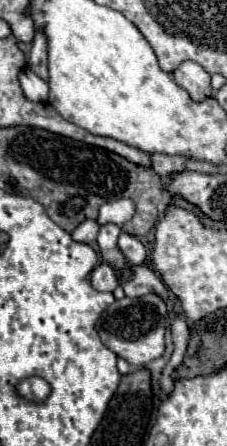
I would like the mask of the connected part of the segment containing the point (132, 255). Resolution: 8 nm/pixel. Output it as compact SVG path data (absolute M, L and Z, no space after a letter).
M122 233L122 235L120 235L120 239L118 239L118 249L126 255L126 259L128 259L130 265L142 265L144 259L146 259L146 249L144 249L144 245L142 245L136 237L132 237L132 235L128 235L128 233Z

